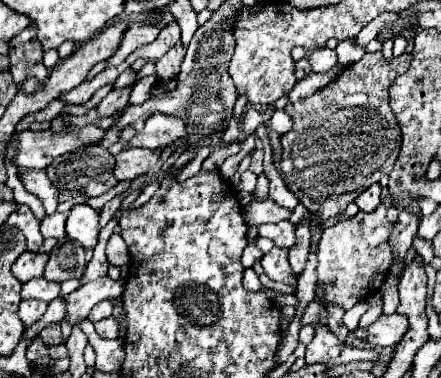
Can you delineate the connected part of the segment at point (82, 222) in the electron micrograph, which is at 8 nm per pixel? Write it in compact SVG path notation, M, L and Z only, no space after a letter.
M87 203L73 205L67 215L67 235L79 241L83 247L95 247L99 233L97 223L99 213L93 207L89 207Z

